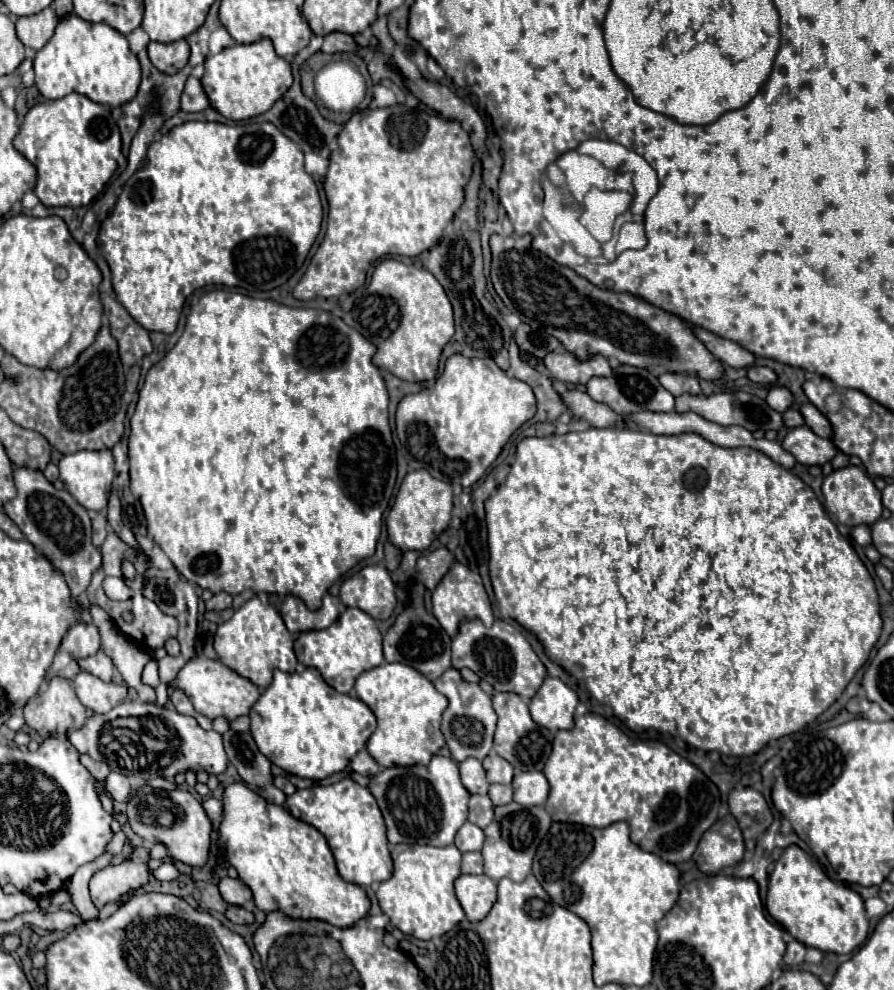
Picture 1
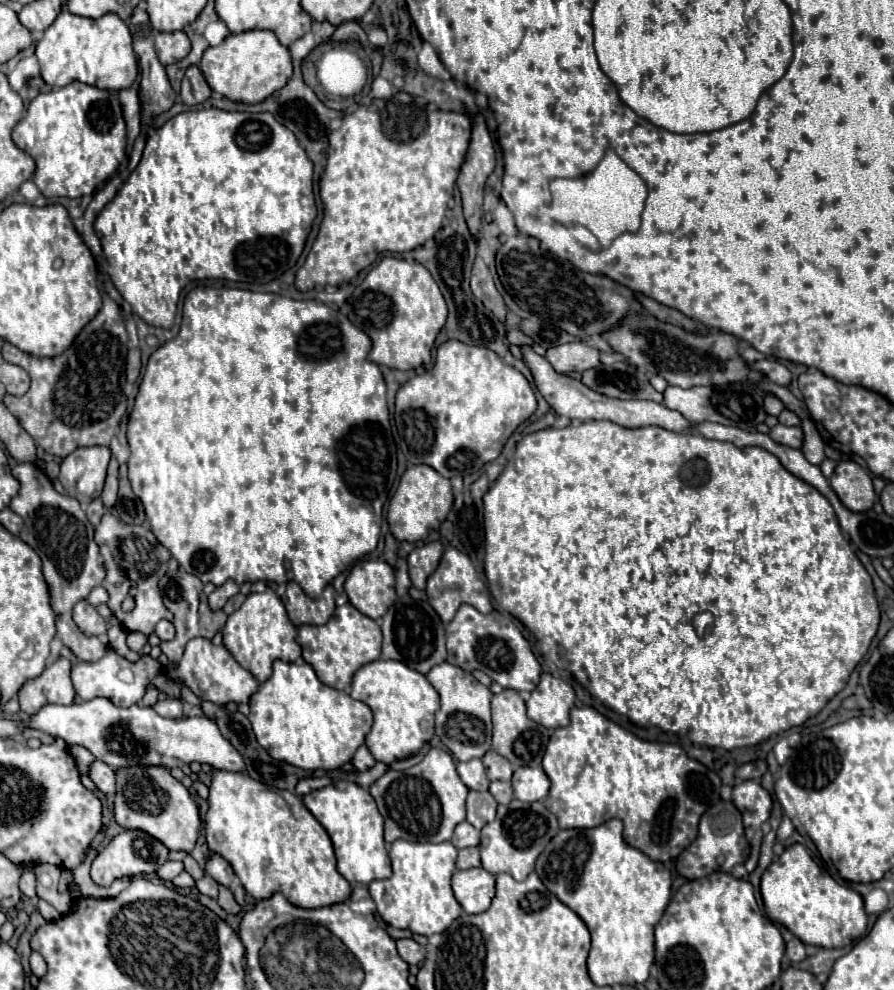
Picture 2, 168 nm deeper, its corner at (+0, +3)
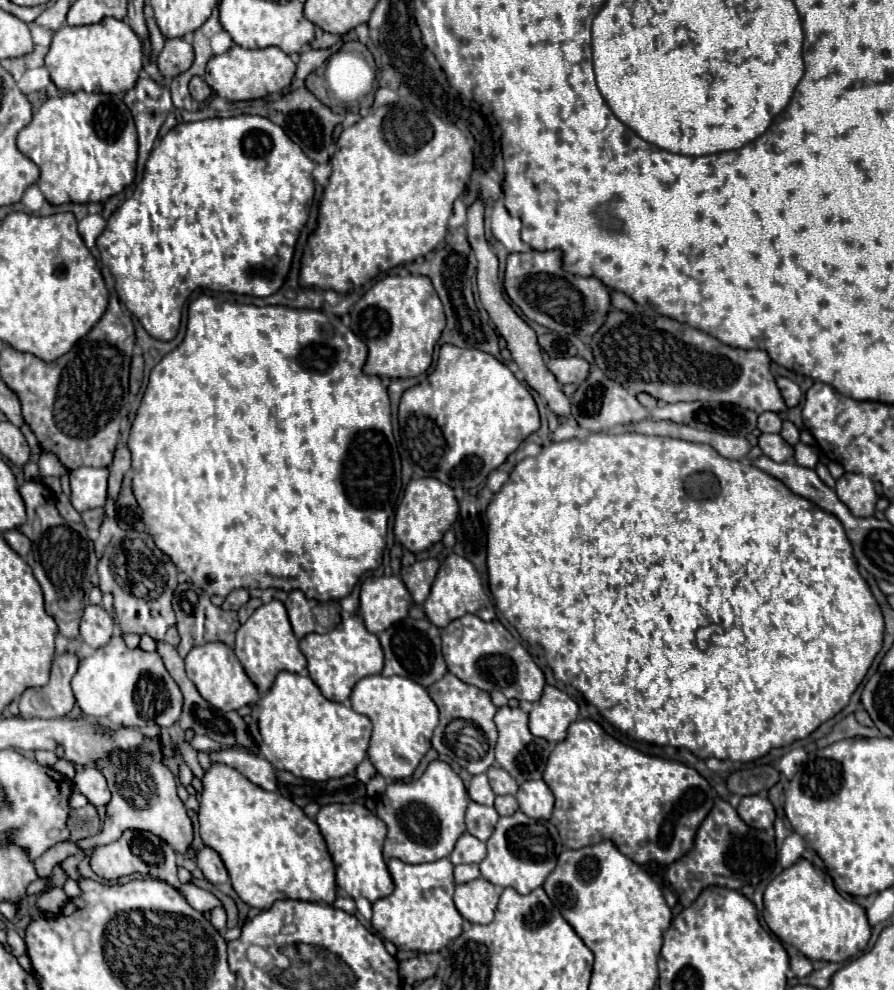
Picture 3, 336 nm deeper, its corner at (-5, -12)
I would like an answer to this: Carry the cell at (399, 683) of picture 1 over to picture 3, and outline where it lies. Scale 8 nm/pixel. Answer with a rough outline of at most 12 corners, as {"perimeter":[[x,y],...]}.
{"perimeter":[[366,676],[352,710],[372,720],[368,758],[388,780],[432,748],[438,708],[402,676]]}

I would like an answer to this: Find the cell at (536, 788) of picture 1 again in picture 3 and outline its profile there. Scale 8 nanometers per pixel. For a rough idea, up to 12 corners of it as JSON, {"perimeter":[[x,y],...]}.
{"perimeter":[[526,780],[516,792],[520,810],[548,820],[554,796],[544,780]]}

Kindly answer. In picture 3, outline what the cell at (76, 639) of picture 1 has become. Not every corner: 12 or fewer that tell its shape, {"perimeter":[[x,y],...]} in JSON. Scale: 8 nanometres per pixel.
{"perimeter":[[88,604],[80,622],[92,648],[108,644],[114,620],[102,606]]}

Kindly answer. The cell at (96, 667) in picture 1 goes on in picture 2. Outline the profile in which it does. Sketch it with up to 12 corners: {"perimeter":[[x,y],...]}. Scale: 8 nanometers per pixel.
{"perimeter":[[19,463],[9,507],[43,561],[57,637],[99,661],[105,637],[71,619],[107,573],[79,501]]}

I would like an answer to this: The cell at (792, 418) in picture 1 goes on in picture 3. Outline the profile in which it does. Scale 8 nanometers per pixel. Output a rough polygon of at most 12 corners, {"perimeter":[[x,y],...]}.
{"perimeter":[[786,420],[780,436],[788,444],[796,444],[800,434],[796,426]]}

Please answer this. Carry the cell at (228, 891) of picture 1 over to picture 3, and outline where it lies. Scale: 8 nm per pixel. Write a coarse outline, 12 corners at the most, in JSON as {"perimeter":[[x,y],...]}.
{"perimeter":[[202,846],[196,862],[208,882],[228,882],[220,856]]}

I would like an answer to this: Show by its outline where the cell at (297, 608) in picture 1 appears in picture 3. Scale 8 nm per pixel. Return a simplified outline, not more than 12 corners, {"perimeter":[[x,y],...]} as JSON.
{"perimeter":[[300,590],[284,606],[298,638],[318,630],[312,606]]}

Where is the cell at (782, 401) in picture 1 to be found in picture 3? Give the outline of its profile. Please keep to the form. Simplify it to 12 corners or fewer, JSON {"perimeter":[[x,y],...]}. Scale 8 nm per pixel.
{"perimeter":[[776,412],[758,416],[760,432],[780,432],[782,420]]}

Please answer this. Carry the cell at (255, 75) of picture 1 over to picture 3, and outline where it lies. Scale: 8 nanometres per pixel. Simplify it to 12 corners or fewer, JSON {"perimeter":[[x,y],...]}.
{"perimeter":[[232,46],[204,80],[228,102],[286,90],[294,60],[276,46]]}

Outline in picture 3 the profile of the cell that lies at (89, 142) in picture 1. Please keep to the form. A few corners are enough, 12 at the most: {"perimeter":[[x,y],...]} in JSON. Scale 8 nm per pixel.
{"perimeter":[[122,94],[48,98],[16,142],[54,206],[134,180]]}

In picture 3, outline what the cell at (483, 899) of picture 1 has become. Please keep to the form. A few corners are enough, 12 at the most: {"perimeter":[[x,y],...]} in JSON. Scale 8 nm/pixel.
{"perimeter":[[486,878],[458,884],[454,904],[472,924],[494,918],[500,888]]}

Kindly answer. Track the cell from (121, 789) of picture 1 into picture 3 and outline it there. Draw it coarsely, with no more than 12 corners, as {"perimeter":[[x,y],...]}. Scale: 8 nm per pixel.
{"perimeter":[[94,766],[78,768],[72,790],[92,806],[110,800],[106,780]]}

